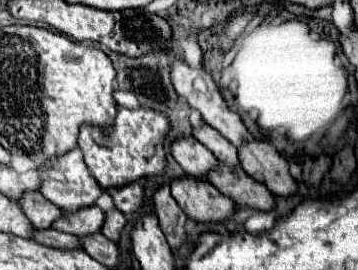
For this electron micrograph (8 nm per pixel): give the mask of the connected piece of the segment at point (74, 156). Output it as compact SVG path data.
M73 149L61 159L53 159L41 173L41 193L59 209L75 213L91 207L103 189L83 163L81 151Z

